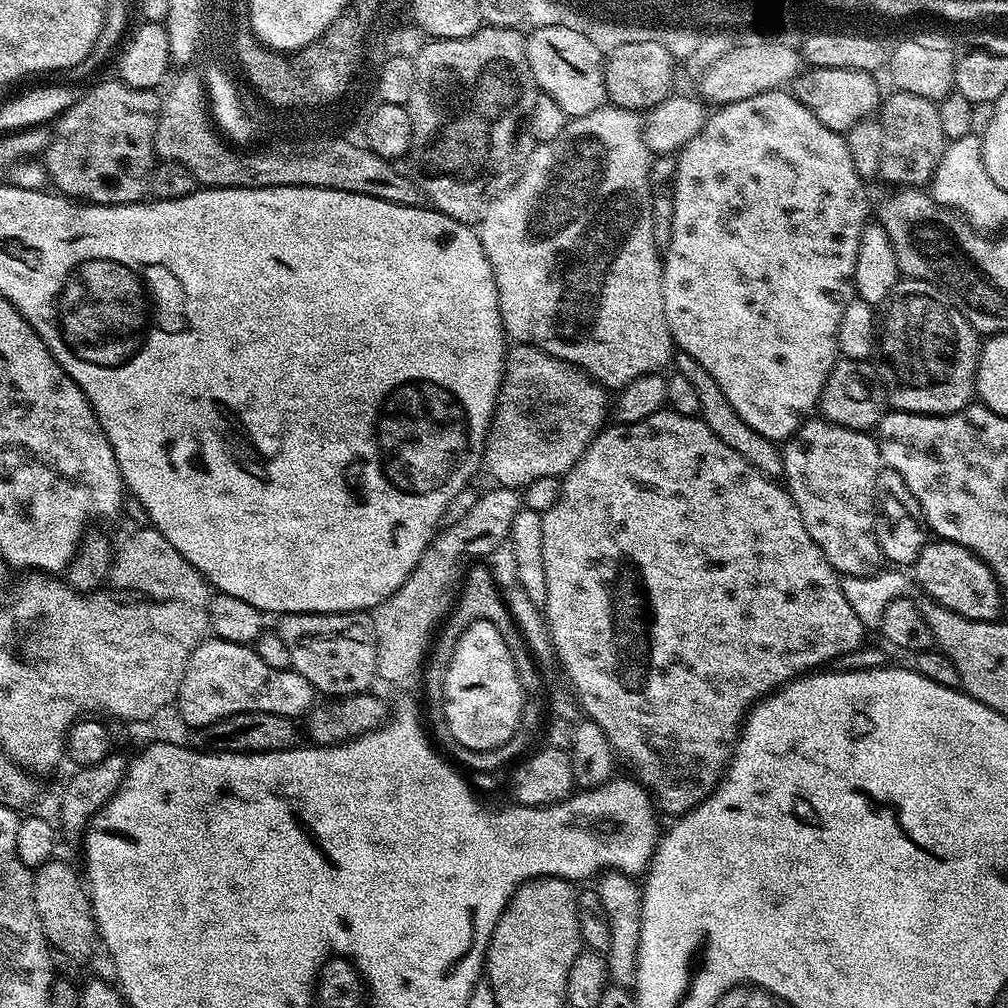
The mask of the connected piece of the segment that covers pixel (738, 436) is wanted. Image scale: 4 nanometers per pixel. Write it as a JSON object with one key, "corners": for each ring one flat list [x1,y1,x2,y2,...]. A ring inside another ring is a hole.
{"corners":[[677,351,674,356,674,364,675,360,675,371,682,378,689,380,698,394,699,419,703,420,706,426,710,426,710,430,714,430,714,434,718,434,718,438,722,438,722,442,726,442,726,446,730,446,730,450,738,450,738,454,742,454,742,458,746,458,746,462,750,466,754,466,762,475,773,478,783,477,784,454,778,447,777,441,767,440,762,434,758,434,758,430,750,430,750,426,746,426,746,422,742,422,742,418,738,418,734,408,730,406,730,402,722,394,718,382,714,382,714,378,710,374,706,374,706,369,699,362,694,362,694,358,690,358,690,354]]}

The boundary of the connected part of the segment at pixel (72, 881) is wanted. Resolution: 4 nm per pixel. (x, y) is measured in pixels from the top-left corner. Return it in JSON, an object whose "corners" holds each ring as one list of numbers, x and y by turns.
{"corners":[[53,858,35,869,32,877,34,910,42,922,49,945,62,951,71,962,88,962,98,948,96,919,92,913,92,901,88,895,85,881,64,860]]}

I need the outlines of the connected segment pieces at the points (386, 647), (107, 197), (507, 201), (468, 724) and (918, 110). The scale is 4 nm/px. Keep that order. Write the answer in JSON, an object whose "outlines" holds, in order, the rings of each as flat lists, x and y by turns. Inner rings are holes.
{"outlines":[[[498,487,483,491,478,502,474,502,474,506,470,506,470,511,458,522,454,522,454,526,437,531,432,541,426,546,422,558,418,558,418,566,414,566,414,570,410,570,410,578,406,578,406,582,402,582,402,586,398,586,398,590,394,590,394,594,390,594,390,598,383,600,371,613,374,622,374,634,376,635,377,676,388,679,393,686,396,686,399,685,399,680,408,680,416,671,416,675,421,671,430,651,430,641,433,639,434,629,442,620,440,607,444,604,444,591,447,590,448,583,452,580,452,571,455,570,456,563,463,556,476,556,472,558,491,557,493,550,498,547,498,542,511,537,514,514,518,514,521,507,522,496,515,488]],[[119,78,100,80,88,93,80,94,72,106,59,114,51,129,52,141,42,153,42,163,49,172,51,187,77,202,90,204,134,204,143,201,149,195,148,183,158,163,154,134,160,117,161,99,159,91,131,88]],[[605,106,585,116,569,119,568,125,558,134,558,138,537,143,528,155,528,161,520,172,520,177,498,198,488,203,483,218,478,222,480,245,492,267,494,282,498,286,498,306,502,314,505,333,515,343,532,344,559,360,581,368,597,384,605,389,621,390,640,375,659,373,664,363,669,363,674,341,668,335,668,323,664,313,664,266,661,249,654,242,654,222,652,221,652,188,648,175,652,169,654,154,644,141,642,120,637,113]],[[490,622,469,624,458,638,450,666,444,675,443,723,462,746,475,752,495,752,514,734,524,712,526,695,519,685,515,660,502,642,502,634]],[[899,90,893,91,891,94,893,96,885,95,883,97,882,103,878,109,878,119,882,126,882,162,880,163,879,179,881,181,885,180,885,182,888,183,888,186,911,186,914,188,924,188,925,186,931,185,936,167,944,154,946,145,944,135,942,134,942,122,938,118,938,110,936,109,937,101,918,98,918,94,906,94]]]}

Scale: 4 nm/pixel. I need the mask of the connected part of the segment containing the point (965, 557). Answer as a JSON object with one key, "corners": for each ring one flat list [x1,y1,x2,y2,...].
{"corners":[[933,539,925,544,918,554,914,565,916,580,920,583,920,592,937,600,942,606,962,614,967,620,994,620,1000,616,1000,583,996,576,988,569,985,560,975,556,969,548,955,544,949,540]]}

